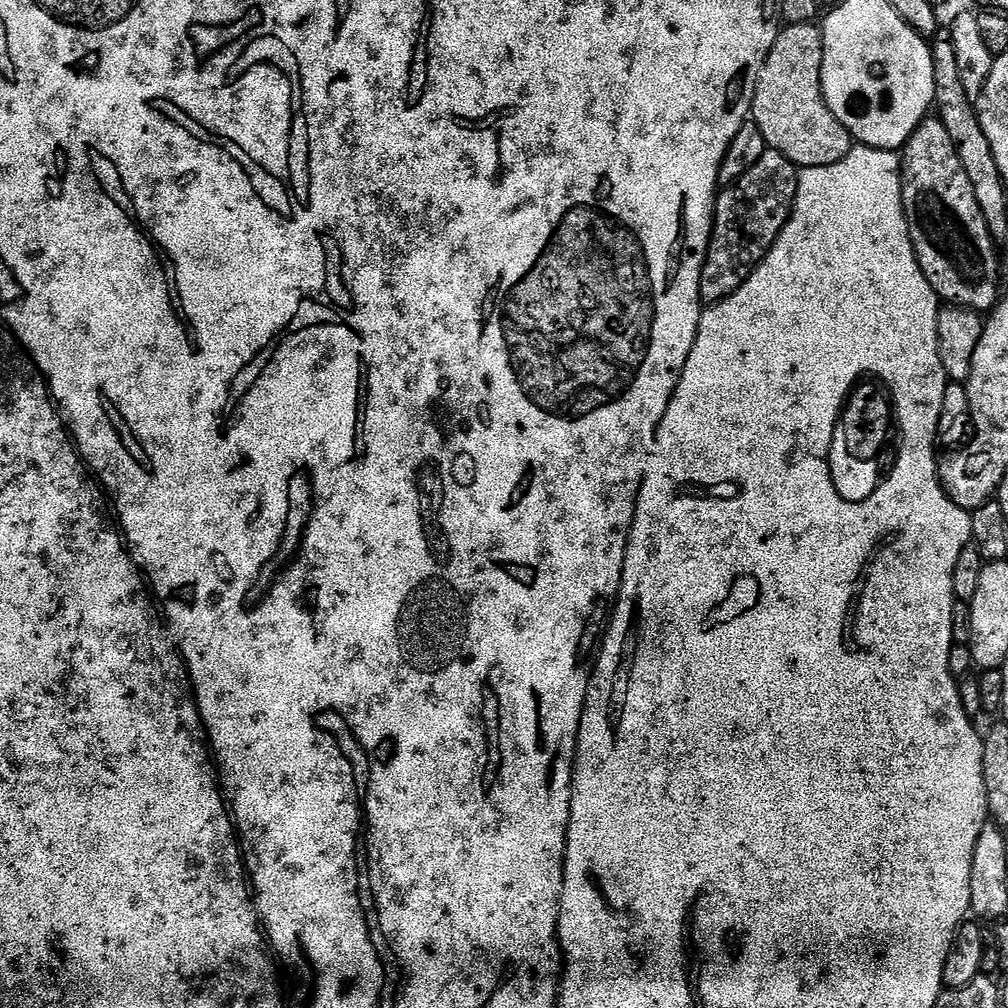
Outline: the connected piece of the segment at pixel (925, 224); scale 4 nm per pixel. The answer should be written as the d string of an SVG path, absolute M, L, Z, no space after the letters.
M926 118L904 144L900 193L904 199L904 219L908 221L908 233L918 266L922 274L926 274L937 297L945 305L970 308L981 314L995 308L998 299L996 287L1000 284L1000 260L996 257L998 244L986 226L986 218L982 218L978 198L974 198L974 186L970 186L970 178L966 178L956 144L950 142L950 134L939 118Z

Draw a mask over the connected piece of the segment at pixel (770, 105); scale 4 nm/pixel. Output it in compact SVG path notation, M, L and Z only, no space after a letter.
M815 23L787 25L774 42L762 66L760 81L756 83L756 93L752 99L751 119L758 126L758 130L762 130L769 149L782 153L800 170L842 162L842 158L846 158L846 154L850 154L854 147L854 141L846 126L836 120L835 114L828 109L824 100L824 88L820 84L823 57L824 33Z

